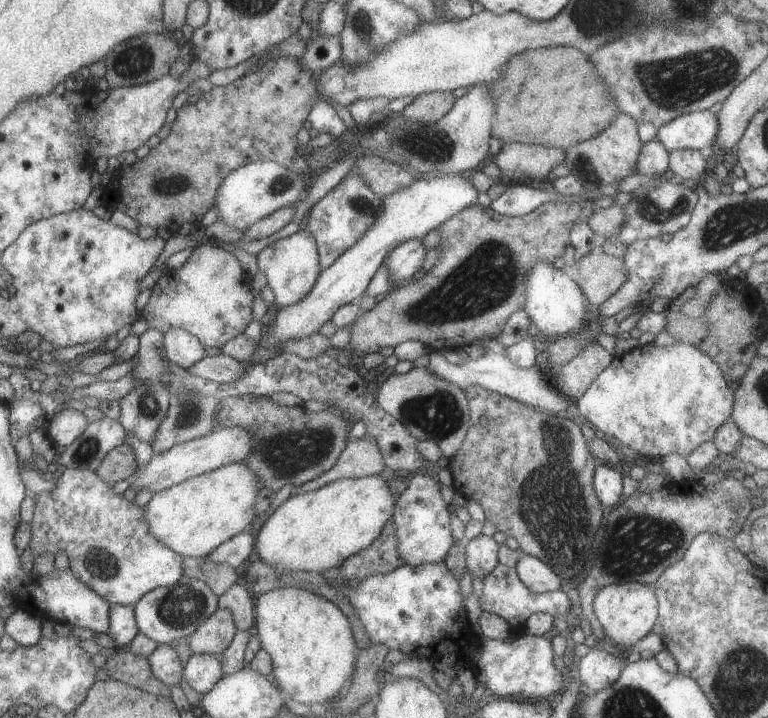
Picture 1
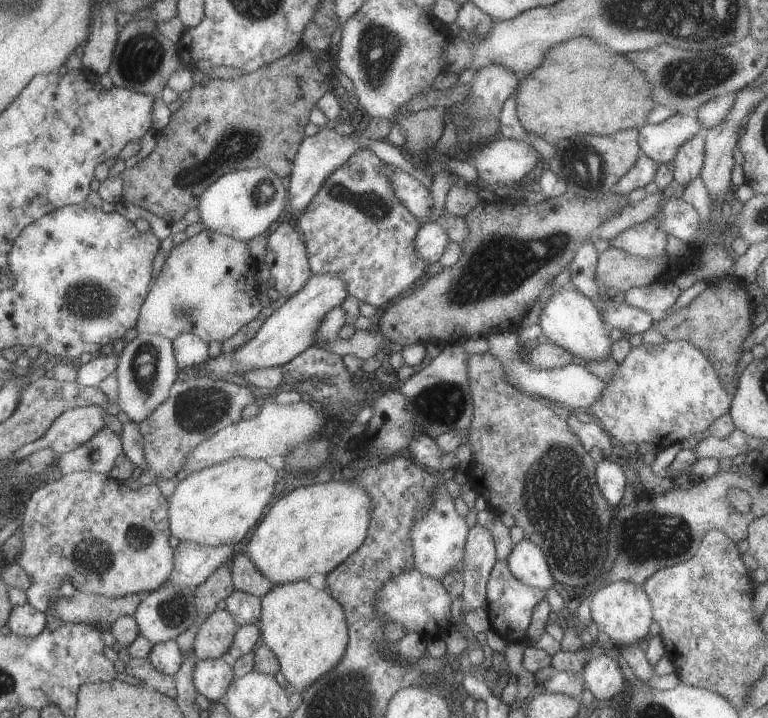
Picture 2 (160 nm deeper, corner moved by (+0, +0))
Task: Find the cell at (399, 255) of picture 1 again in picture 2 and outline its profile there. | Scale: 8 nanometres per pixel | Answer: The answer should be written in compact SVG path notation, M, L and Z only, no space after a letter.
M429 219L429 222L423 223L418 228L413 250L415 250L415 256L425 260L425 263L434 263L438 262L449 242L447 232L441 226L439 219L437 221Z

